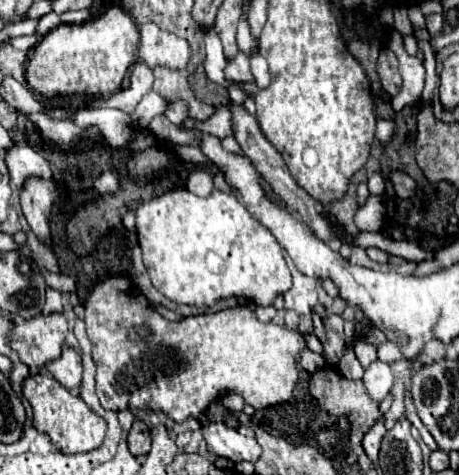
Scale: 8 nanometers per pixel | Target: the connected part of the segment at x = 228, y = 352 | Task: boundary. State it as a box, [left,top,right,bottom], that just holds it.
[85,278,307,422]

